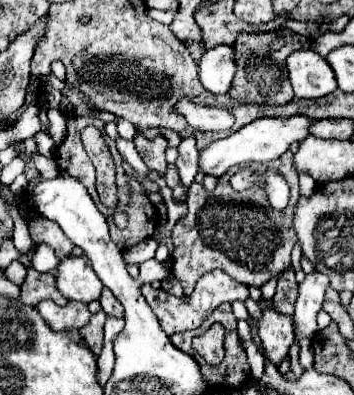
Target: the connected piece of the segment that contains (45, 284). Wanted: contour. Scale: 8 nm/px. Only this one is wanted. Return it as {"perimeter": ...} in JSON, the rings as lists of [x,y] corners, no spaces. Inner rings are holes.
{"perimeter":[[[29,268],[27,278],[21,284],[21,302],[37,306],[43,300],[53,300],[59,306],[65,306],[69,302],[55,288],[55,276],[53,274],[41,274],[41,272]]]}

